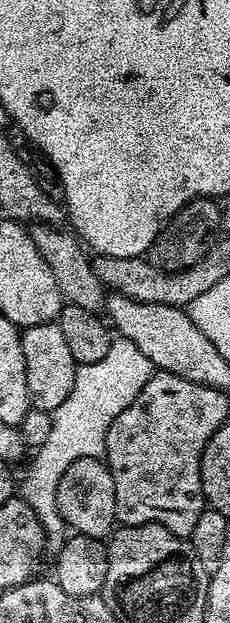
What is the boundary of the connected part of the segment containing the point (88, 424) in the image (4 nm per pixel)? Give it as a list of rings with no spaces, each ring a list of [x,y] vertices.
[[[123,338],[113,339],[102,362],[77,367],[74,390],[70,390],[70,398],[66,398],[66,402],[51,413],[50,434],[46,442],[35,449],[36,457],[28,468],[28,477],[22,480],[22,498],[32,507],[34,514],[38,514],[49,549],[59,550],[66,539],[66,525],[58,506],[58,482],[62,482],[62,474],[66,474],[66,470],[82,458],[99,460],[105,455],[106,438],[114,418],[118,418],[118,414],[122,414],[122,410],[138,398],[142,386],[146,386],[153,374],[150,358],[146,358],[134,342]]]

